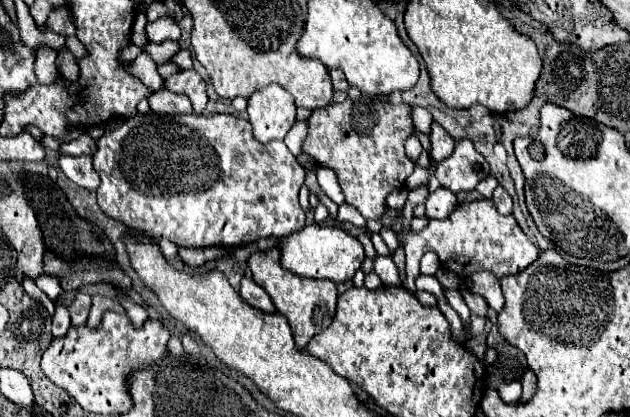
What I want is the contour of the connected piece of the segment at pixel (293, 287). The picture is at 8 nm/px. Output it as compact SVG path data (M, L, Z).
M271 248L265 254L253 254L249 258L249 268L253 272L253 280L269 294L273 300L277 312L281 312L293 330L295 346L303 350L311 336L325 330L335 314L335 302L337 302L337 288L331 280L313 280L313 278L301 278L281 266L281 250Z

